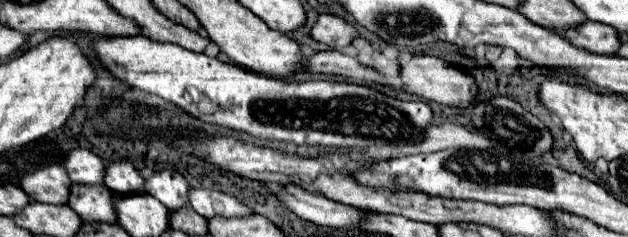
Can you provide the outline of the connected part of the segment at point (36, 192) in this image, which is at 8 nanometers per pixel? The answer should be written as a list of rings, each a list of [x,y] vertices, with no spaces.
[[[55,164],[49,168],[41,168],[33,174],[21,178],[21,188],[29,192],[35,202],[47,204],[67,204],[71,180],[63,166]]]

